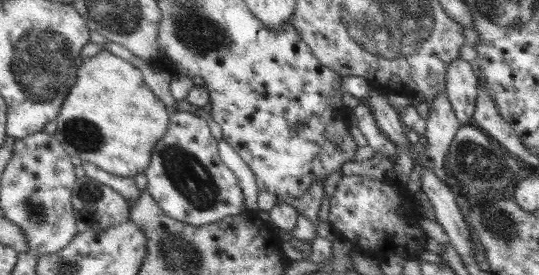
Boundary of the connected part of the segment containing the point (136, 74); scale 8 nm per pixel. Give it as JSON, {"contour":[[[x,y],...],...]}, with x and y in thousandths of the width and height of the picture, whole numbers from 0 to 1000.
{"contour":[[[197,178],[161,211],[145,265],[147,295],[132,320],[130,349],[104,433],[100,495],[115,516],[132,567],[147,571],[152,589],[169,589],[200,629],[247,647],[258,629],[269,629],[280,600],[288,531],[315,465],[317,400],[271,305],[265,262],[256,240]]]}

